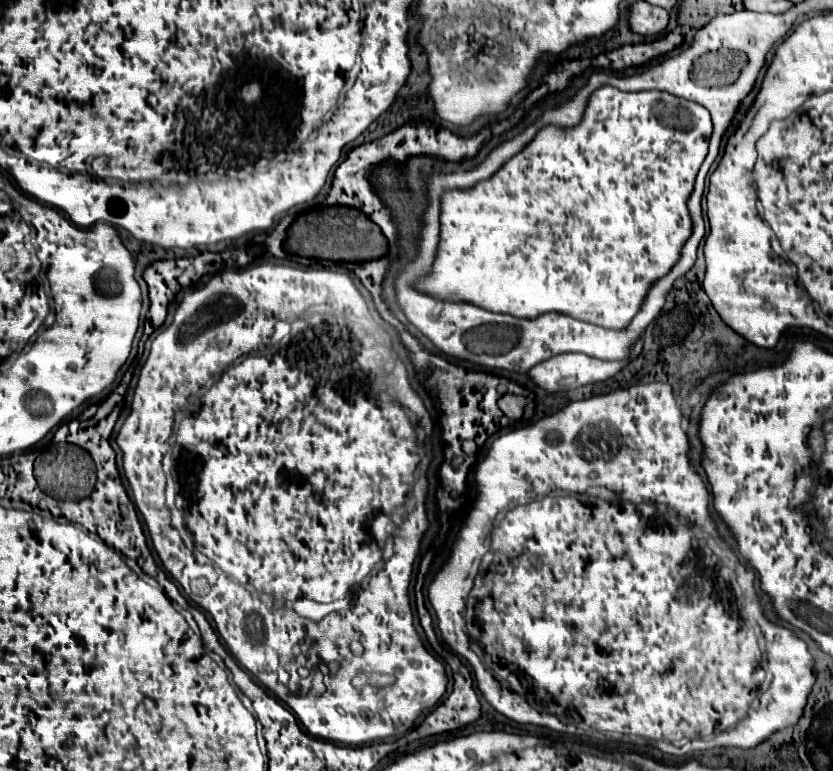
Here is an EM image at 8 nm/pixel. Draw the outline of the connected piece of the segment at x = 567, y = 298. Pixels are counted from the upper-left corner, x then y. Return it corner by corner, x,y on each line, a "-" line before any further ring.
602,85
596,89
588,103
582,121
576,127
542,127
536,137
514,157
510,157
490,179
476,183
470,189
446,191
440,203
440,241
432,269
416,279
412,287
420,293
426,293
434,299
448,303
472,303
484,307
492,313
506,313
518,319
534,319
544,313
564,313
580,321
588,321
606,329
624,331
636,313
642,309
642,303
648,295
648,289
660,281
680,259
684,243
692,235
692,219
688,215
688,195
692,195
696,173
708,153
708,139
712,135
712,119
706,107
674,97
664,91
638,91
624,93
616,87

